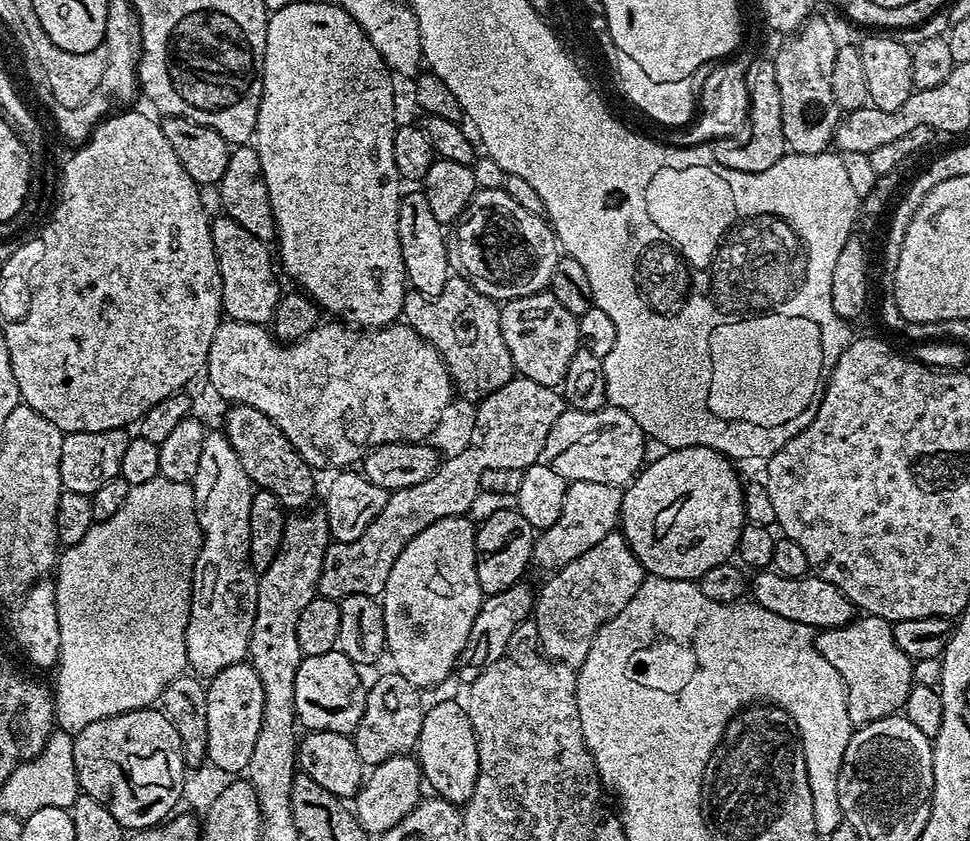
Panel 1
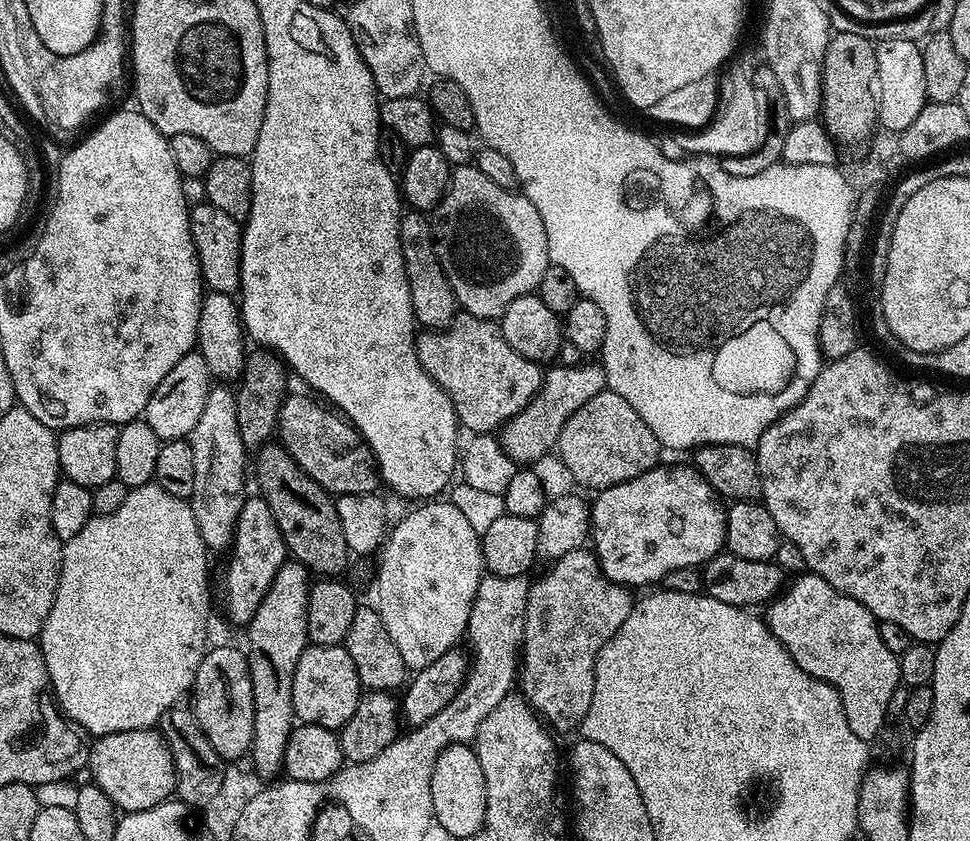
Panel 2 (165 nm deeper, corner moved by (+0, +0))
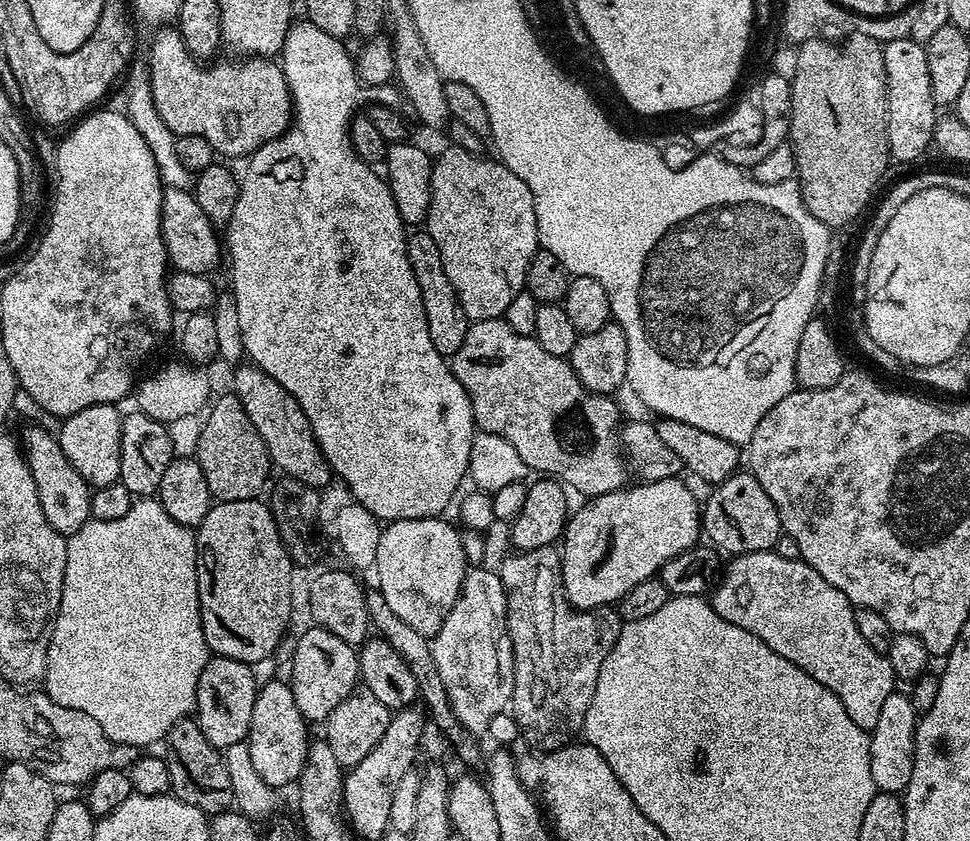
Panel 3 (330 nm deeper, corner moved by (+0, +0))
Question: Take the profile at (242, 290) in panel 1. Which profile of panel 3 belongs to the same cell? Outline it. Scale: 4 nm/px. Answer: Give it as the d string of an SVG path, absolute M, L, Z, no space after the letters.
M165 187L160 211L160 233L164 239L164 248L168 252L168 264L175 271L186 274L212 274L222 260L222 240L216 237L217 225L202 214L195 195L183 188Z

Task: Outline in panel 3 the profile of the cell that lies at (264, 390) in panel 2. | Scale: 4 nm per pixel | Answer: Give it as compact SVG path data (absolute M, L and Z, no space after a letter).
M227 394L215 400L216 397L207 409L208 421L200 428L194 459L198 466L202 466L202 474L206 474L206 486L210 486L217 501L255 500L268 480L270 461L266 442L262 442L262 434L258 434L236 395Z

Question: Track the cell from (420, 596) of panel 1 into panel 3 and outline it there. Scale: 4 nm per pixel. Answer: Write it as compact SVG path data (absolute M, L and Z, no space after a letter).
M427 516L417 520L393 520L380 533L378 542L378 558L374 575L378 583L379 592L386 598L386 603L406 626L414 626L418 634L429 638L435 636L436 631L446 622L446 614L454 606L458 594L462 590L464 575L470 570L470 563L463 552L463 535L455 524L447 524L444 518Z

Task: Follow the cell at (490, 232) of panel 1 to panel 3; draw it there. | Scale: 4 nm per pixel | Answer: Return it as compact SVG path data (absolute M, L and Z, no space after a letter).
M448 146L440 157L435 157L432 165L432 201L426 221L426 230L434 238L434 246L438 246L438 254L442 254L446 278L450 278L462 310L472 322L503 317L506 306L514 302L519 292L525 291L528 267L540 242L530 186L526 186L526 182L522 182L522 178L518 178L518 174L511 172L499 159L484 158L455 146Z

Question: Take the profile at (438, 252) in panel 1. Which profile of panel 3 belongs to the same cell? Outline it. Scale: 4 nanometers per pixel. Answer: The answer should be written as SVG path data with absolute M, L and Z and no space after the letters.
M427 230L413 232L416 233L408 236L408 261L420 287L426 326L430 330L430 342L434 342L434 350L438 350L446 358L451 358L462 346L470 321L462 310L460 299L456 297L450 278L446 278L446 270L442 266L442 254L438 254L438 246L434 246L434 238Z

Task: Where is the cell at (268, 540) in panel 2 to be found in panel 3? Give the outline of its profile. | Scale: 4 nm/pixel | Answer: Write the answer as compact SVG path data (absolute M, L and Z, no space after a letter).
M263 499L239 500L238 502L226 502L221 500L213 503L212 508L202 518L199 528L195 529L196 534L196 573L198 574L198 598L200 599L200 613L202 614L202 630L208 643L209 653L226 658L234 658L243 664L259 665L259 660L264 660L280 644L280 639L284 636L284 631L288 628L288 615L292 612L292 568L294 561L288 555L282 538L278 534L278 526L272 517L271 507L267 503L263 504Z

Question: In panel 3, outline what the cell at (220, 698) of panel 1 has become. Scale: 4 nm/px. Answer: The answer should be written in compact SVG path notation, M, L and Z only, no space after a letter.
M213 655L206 662L198 678L194 716L200 721L202 734L206 734L206 738L215 748L232 750L236 745L247 741L248 727L254 714L254 702L258 691L258 679L256 680L252 672L255 671L251 664Z

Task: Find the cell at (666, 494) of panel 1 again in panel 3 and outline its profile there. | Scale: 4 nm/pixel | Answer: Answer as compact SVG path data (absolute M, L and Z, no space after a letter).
M671 476L665 480L650 480L647 482L636 482L636 485L625 486L614 490L610 494L602 494L601 496L591 497L580 509L573 511L568 517L568 522L564 526L564 535L562 537L562 551L560 552L560 577L564 583L564 596L571 602L574 608L587 610L589 608L602 608L605 606L615 605L627 592L634 590L634 586L638 586L638 582L646 582L653 579L659 573L660 567L666 562L670 562L670 558L674 558L678 554L682 554L686 550L697 547L698 541L702 536L702 504L696 496L683 484L683 479Z

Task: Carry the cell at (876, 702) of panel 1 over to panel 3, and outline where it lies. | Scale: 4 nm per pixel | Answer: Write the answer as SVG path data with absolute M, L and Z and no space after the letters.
M774 550L747 552L731 557L727 562L729 564L724 572L724 581L720 585L717 583L710 592L712 609L726 618L726 622L734 622L734 626L750 630L755 636L762 638L762 642L766 642L770 650L794 662L794 666L810 674L810 678L822 682L824 689L833 692L842 706L846 706L846 714L850 714L854 726L871 733L872 728L878 724L886 698L894 693L894 677L887 655L871 648L862 634L858 634L856 608L848 601L846 594L830 586L830 582L826 582L826 578L822 578L818 570L814 570L803 560L782 558Z

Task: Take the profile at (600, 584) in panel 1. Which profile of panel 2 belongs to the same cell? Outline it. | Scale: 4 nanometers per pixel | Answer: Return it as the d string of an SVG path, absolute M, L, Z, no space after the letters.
M587 547L562 554L545 576L531 581L524 615L522 695L553 733L579 729L594 698L598 654L626 622L634 603L629 589L604 577Z

